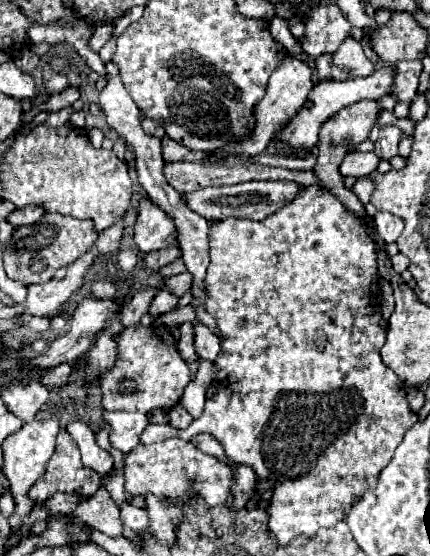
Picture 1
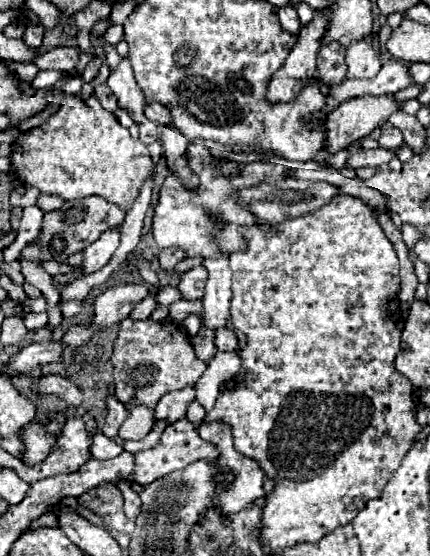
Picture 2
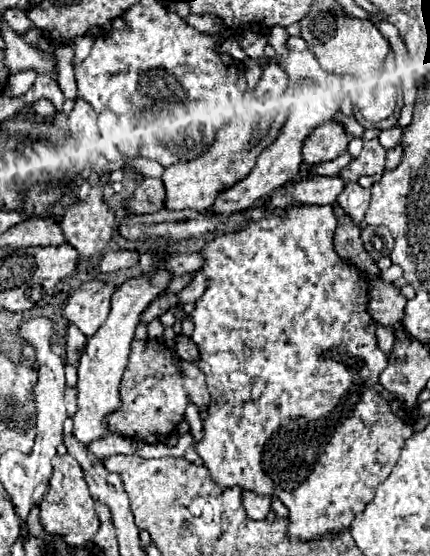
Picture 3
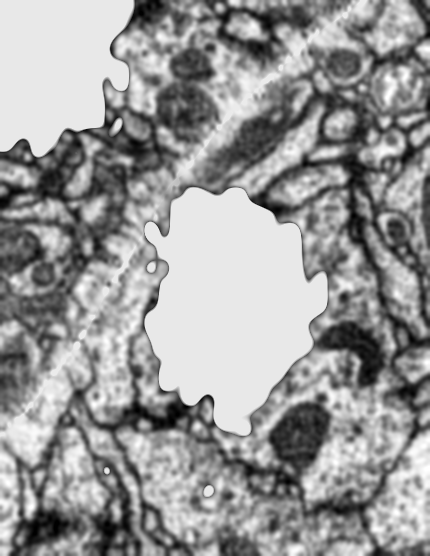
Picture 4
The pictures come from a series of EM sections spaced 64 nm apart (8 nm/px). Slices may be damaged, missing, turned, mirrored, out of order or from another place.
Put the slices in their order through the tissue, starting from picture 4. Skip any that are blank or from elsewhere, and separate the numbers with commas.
4, 3, 1, 2

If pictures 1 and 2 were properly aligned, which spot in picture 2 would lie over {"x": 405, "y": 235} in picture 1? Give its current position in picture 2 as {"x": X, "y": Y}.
{"x": 428, "y": 244}

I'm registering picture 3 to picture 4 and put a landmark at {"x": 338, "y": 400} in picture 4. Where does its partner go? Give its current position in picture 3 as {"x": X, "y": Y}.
{"x": 328, "y": 418}

